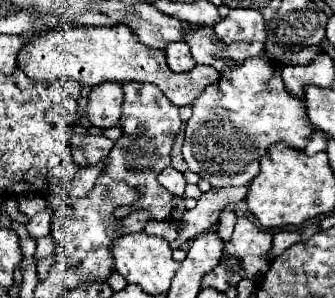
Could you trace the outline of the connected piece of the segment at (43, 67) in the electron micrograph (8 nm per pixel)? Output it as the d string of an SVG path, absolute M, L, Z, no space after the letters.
M126 25L52 29L30 41L20 51L18 67L36 81L54 81L66 77L78 81L86 89L102 85L104 81L154 83L178 107L192 105L192 101L204 93L206 85L220 81L220 73L208 65L196 65L190 73L172 73L172 69L168 69L164 51L140 43Z

